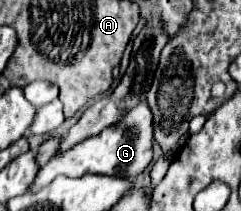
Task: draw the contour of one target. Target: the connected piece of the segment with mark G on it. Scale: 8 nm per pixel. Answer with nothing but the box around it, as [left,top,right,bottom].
[27,103,153,193]

